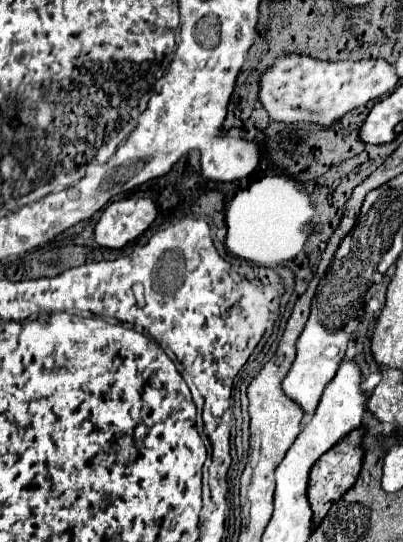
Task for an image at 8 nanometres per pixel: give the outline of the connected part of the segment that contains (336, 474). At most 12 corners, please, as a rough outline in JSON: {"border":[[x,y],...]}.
{"border":[[363,429],[351,431],[311,469],[307,497],[319,523],[353,487]]}

